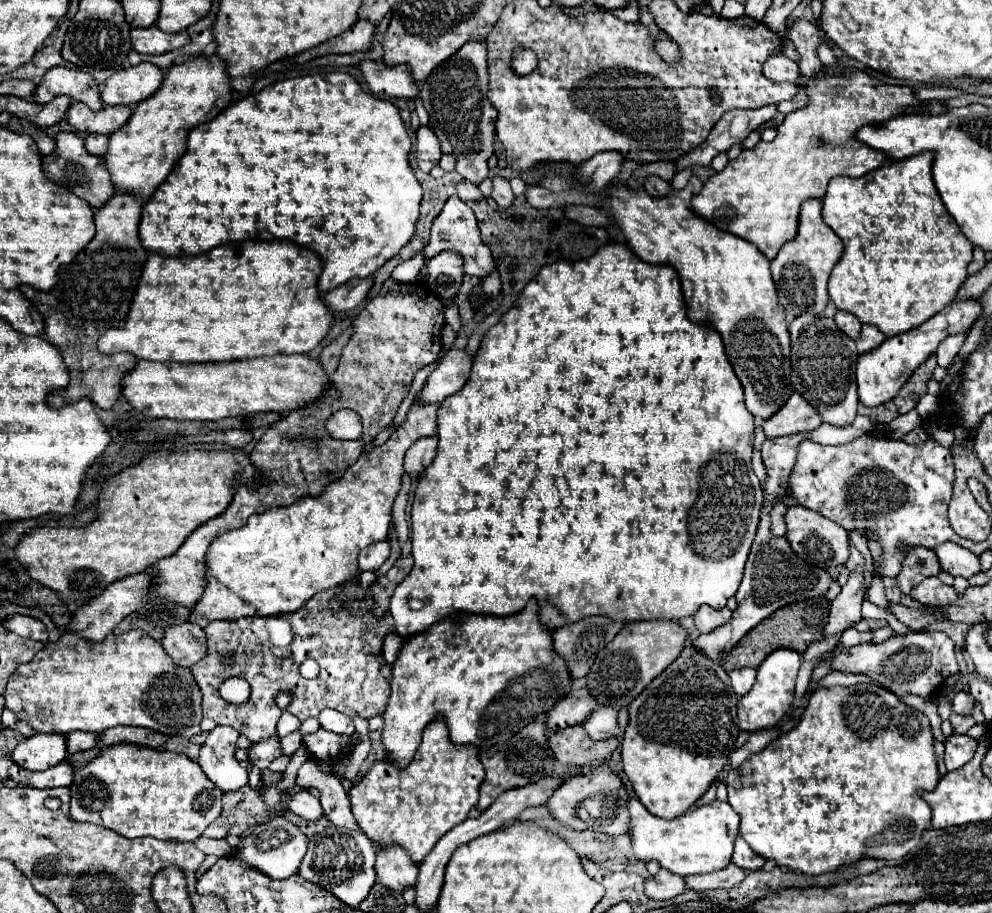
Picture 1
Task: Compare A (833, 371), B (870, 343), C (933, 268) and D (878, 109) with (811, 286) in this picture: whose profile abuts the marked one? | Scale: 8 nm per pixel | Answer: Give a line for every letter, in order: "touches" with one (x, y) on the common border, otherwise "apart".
A: touches (805, 312)
B: apart
C: touches (842, 247)
D: touches (797, 226)

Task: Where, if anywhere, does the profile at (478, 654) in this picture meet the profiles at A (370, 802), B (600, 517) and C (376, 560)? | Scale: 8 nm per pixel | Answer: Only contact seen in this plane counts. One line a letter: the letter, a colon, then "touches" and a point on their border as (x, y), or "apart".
A: touches (421, 740)
B: touches (489, 615)
C: apart

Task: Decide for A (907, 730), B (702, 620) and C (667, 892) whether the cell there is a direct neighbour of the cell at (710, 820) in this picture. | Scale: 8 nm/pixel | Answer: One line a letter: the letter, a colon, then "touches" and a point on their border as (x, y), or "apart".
A: touches (738, 814)
B: apart
C: touches (672, 872)

